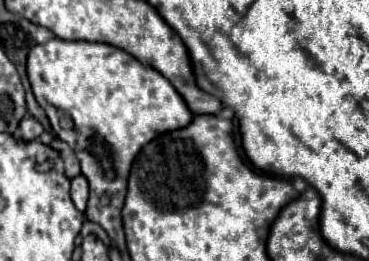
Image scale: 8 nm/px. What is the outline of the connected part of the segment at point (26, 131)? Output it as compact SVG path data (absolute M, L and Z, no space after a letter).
M31 115L23 117L23 121L19 123L19 129L17 129L17 135L25 141L31 141L31 139L39 139L39 135L43 133L43 127L39 125L39 121Z

